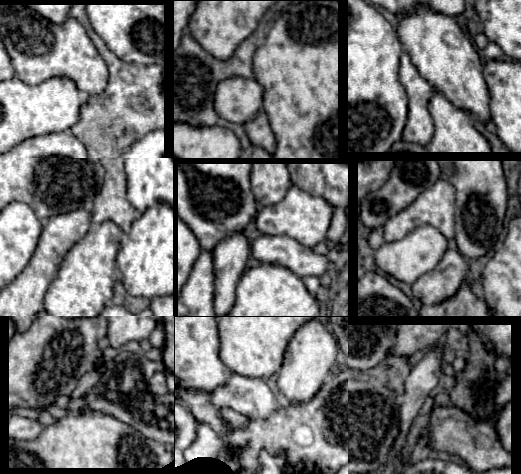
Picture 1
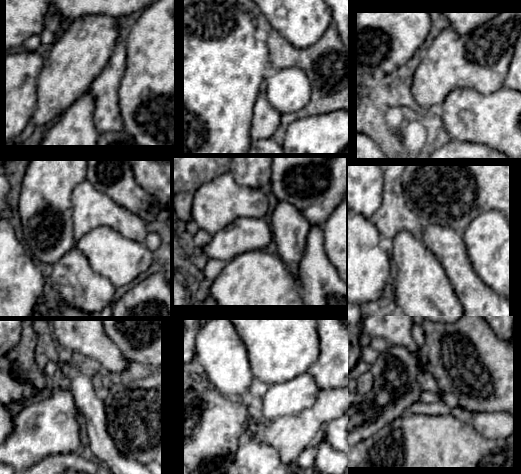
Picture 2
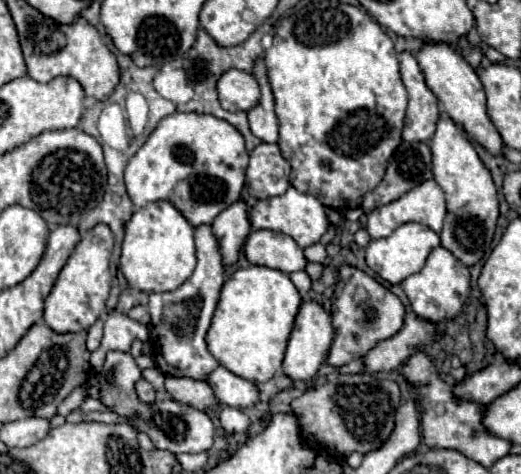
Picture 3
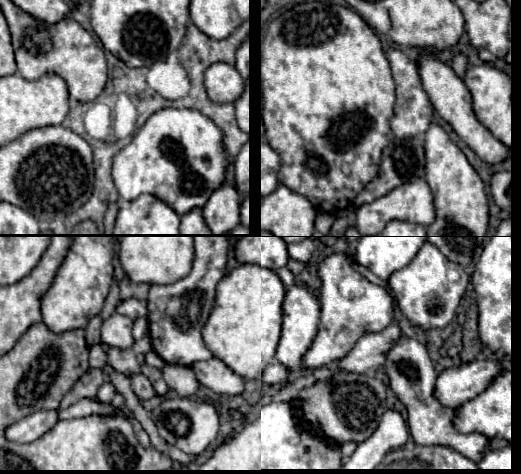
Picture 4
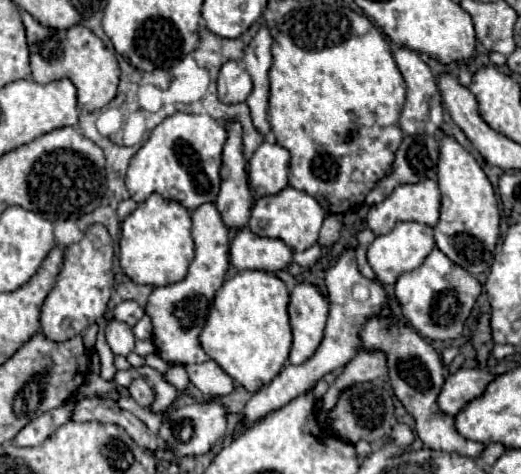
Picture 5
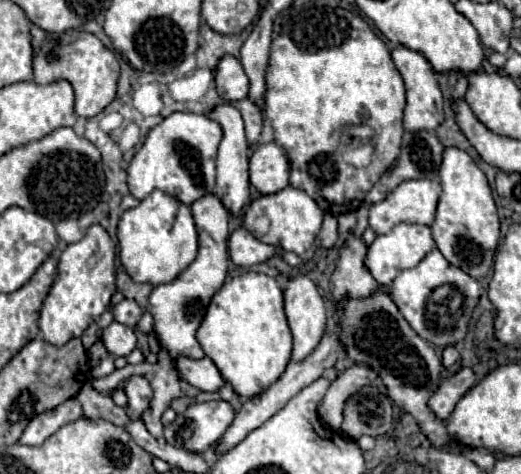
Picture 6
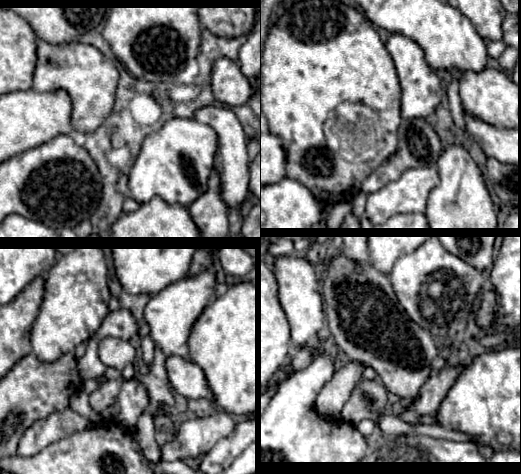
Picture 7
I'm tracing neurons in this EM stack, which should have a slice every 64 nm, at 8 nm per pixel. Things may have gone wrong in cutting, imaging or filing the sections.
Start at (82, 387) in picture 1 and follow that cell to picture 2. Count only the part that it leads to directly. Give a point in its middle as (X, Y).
(427, 383)

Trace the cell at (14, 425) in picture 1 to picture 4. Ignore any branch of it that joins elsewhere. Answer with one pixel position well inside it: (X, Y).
(28, 430)

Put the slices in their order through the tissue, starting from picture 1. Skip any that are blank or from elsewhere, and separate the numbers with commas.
1, 2, 3, 4, 5, 6, 7

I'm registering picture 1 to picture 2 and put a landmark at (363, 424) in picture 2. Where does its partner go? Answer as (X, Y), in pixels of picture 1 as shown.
(158, 424)

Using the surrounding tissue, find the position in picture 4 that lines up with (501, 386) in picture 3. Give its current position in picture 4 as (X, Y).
(491, 381)

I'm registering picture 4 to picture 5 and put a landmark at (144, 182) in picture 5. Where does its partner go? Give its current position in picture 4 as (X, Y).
(132, 179)

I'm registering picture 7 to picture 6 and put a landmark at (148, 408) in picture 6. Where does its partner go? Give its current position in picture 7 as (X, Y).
(142, 420)

